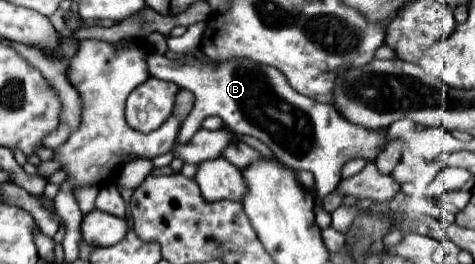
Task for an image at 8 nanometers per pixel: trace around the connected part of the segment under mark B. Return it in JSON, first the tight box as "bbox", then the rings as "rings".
{"bbox":[147,51,415,203],"rings":[[[151,51],[147,57],[147,65],[153,77],[163,79],[163,81],[171,81],[175,85],[179,85],[181,89],[187,89],[195,95],[195,105],[193,105],[193,113],[189,113],[189,117],[185,119],[185,125],[181,127],[181,133],[177,137],[177,143],[185,143],[193,137],[193,133],[201,127],[203,119],[209,115],[217,115],[223,119],[223,123],[233,129],[235,133],[243,133],[243,135],[251,135],[259,141],[263,141],[277,159],[281,159],[287,167],[297,169],[297,171],[311,171],[315,177],[315,185],[317,185],[317,195],[319,195],[319,203],[323,201],[323,197],[327,193],[331,193],[339,181],[341,181],[341,169],[347,161],[351,159],[367,159],[367,161],[375,161],[375,157],[379,155],[379,151],[383,149],[383,145],[389,139],[403,139],[405,135],[413,133],[415,125],[411,121],[397,121],[391,127],[383,129],[383,131],[369,131],[363,127],[357,127],[349,121],[345,121],[333,105],[329,103],[319,103],[311,97],[305,97],[301,93],[297,93],[285,79],[285,75],[271,67],[271,65],[259,65],[251,59],[229,59],[229,61],[215,61],[209,63],[201,57],[195,57],[191,61],[187,59],[173,59],[169,61],[167,57]]]}

